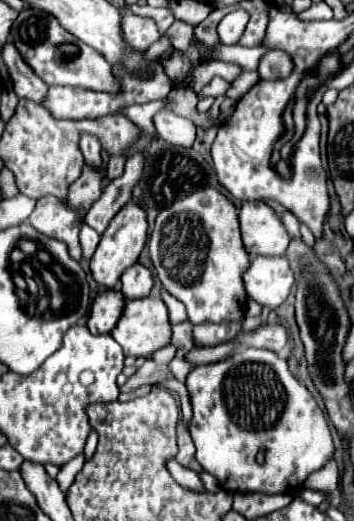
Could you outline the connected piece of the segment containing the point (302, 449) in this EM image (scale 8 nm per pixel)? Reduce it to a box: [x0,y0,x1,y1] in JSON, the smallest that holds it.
[186,349,334,495]

